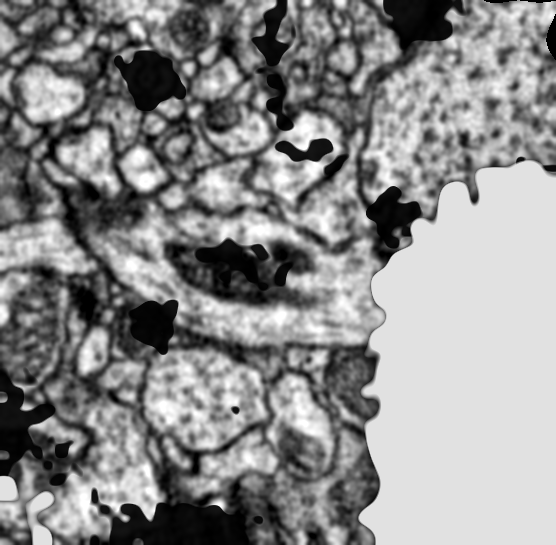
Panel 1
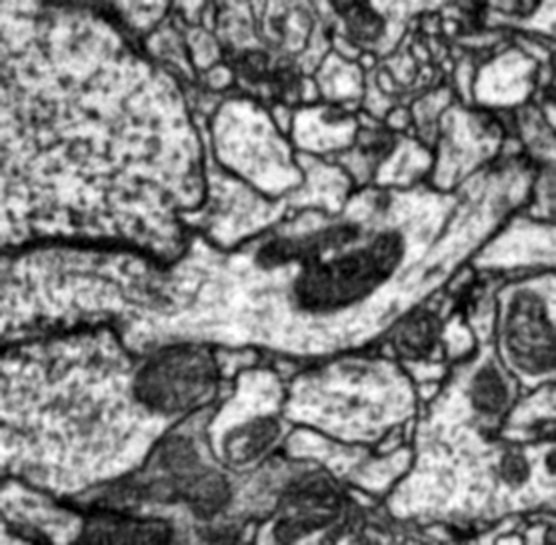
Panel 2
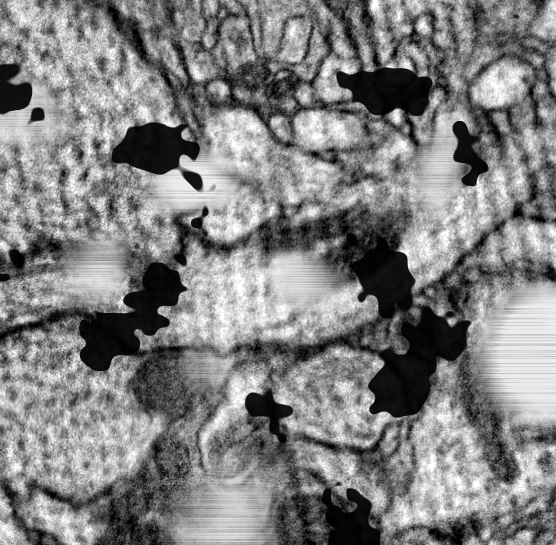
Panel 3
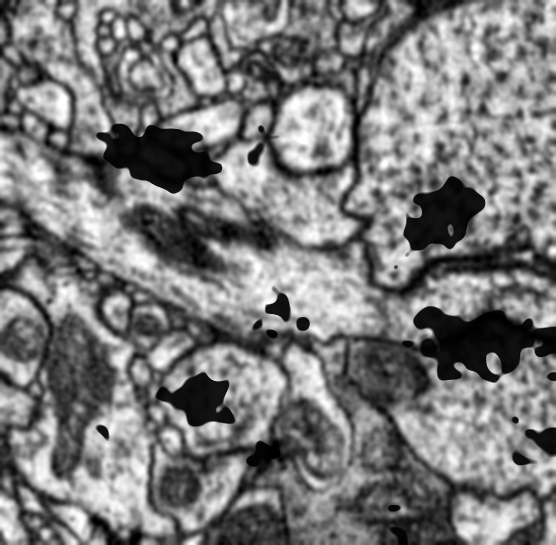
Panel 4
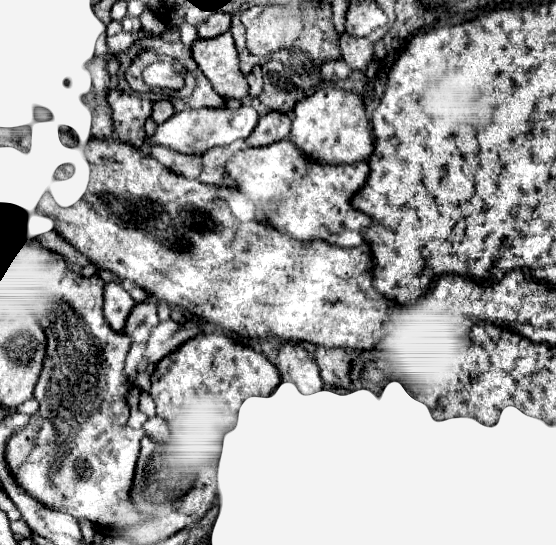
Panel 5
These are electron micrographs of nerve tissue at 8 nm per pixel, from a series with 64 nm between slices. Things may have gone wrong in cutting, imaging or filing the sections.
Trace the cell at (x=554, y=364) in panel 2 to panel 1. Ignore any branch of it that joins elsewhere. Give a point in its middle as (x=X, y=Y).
(x=3, y=335)

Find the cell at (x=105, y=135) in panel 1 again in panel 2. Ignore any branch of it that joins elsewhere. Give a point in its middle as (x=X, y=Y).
(x=468, y=138)

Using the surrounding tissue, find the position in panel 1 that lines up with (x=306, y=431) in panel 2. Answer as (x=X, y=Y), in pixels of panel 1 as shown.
(x=252, y=436)

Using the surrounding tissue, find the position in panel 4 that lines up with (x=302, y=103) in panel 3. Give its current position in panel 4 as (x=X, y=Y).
(x=234, y=93)

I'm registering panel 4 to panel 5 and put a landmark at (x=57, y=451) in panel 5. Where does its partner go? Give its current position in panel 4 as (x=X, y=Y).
(x=68, y=440)

